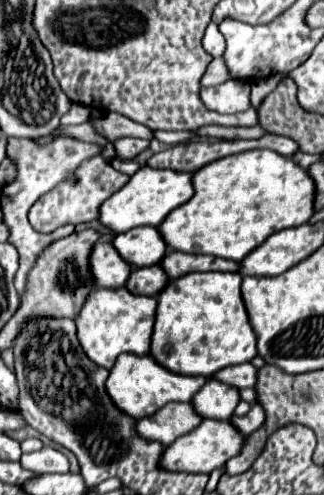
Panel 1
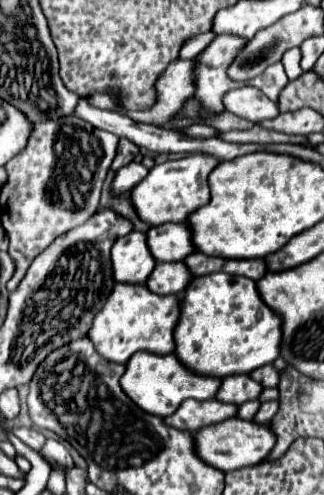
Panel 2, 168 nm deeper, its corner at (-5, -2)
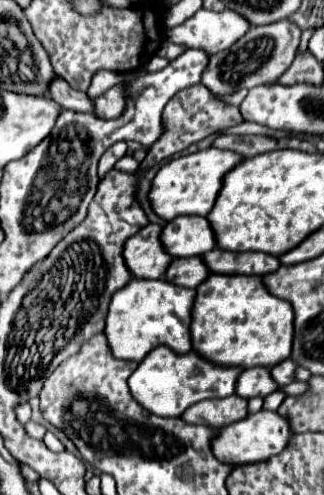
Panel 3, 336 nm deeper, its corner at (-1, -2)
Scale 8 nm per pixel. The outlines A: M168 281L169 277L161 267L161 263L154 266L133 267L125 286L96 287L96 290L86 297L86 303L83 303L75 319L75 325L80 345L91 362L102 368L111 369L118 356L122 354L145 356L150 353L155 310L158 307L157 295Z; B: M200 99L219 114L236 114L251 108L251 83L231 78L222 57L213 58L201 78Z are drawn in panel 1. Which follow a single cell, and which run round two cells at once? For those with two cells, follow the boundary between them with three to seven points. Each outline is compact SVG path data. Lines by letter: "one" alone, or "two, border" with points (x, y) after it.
A: two, border (124, 286), (132, 293), (156, 297)
B: two, border (231, 78), (216, 85), (201, 88)

